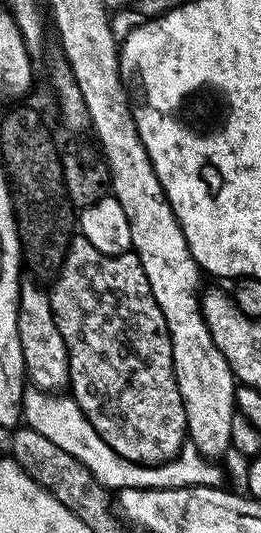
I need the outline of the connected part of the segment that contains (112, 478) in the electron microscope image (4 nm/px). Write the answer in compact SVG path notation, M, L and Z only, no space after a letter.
M30 386L21 396L21 414L24 422L35 433L43 433L47 441L59 445L63 453L71 453L107 489L151 489L152 487L216 487L222 482L223 471L214 460L205 458L204 455L191 445L182 447L181 452L171 461L160 463L154 467L147 467L143 463L132 463L127 457L119 457L103 437L87 421L83 409L79 409L76 401L65 393L50 393L41 391L40 388Z

